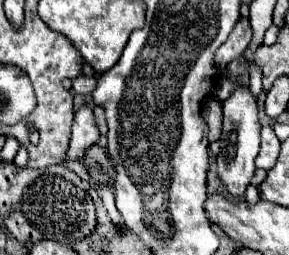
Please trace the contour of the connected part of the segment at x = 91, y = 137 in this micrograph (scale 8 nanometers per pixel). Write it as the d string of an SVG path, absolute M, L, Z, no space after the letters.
M86 105L80 107L76 111L74 123L72 123L72 137L70 137L70 145L68 145L68 151L66 151L66 161L82 159L82 155L86 153L84 149L96 145L98 137L100 137L100 133L96 129L92 109L86 107Z

